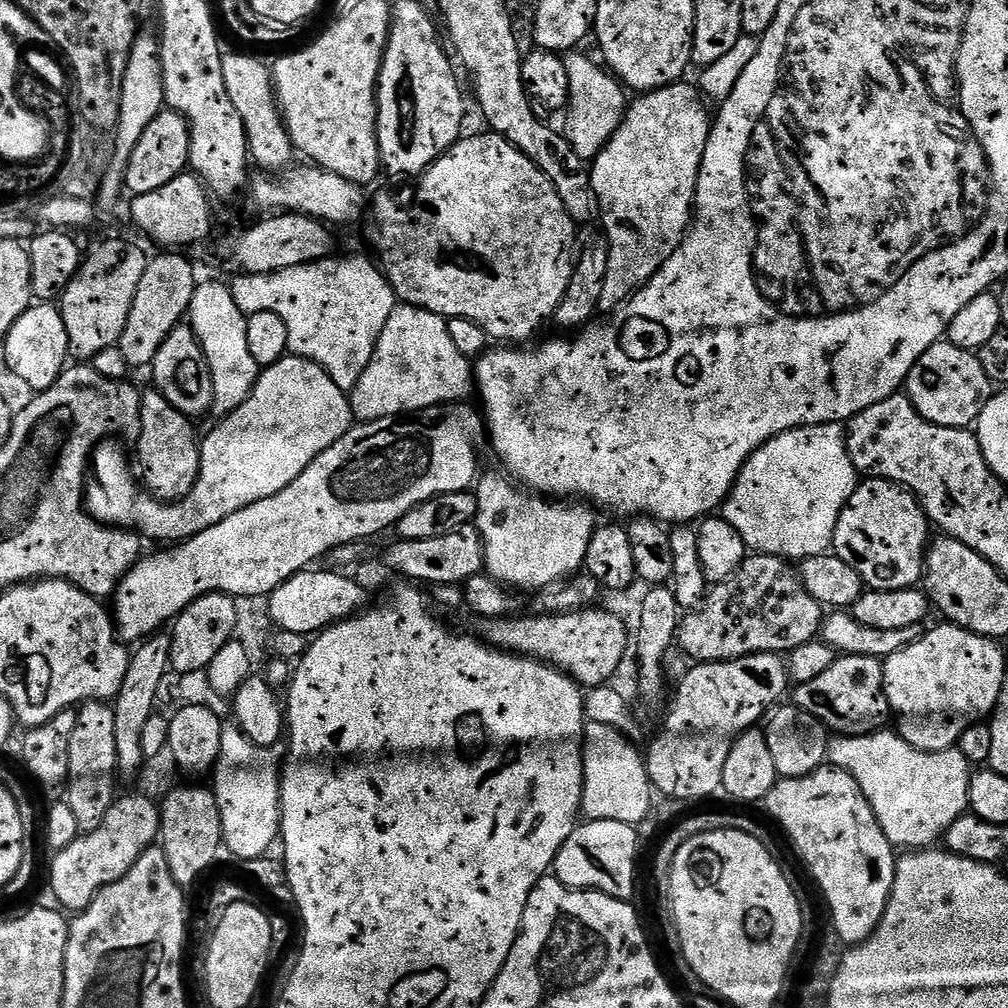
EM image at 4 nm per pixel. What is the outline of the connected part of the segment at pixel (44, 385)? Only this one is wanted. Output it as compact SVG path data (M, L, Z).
M48 302L33 304L11 327L2 348L7 369L22 377L34 391L52 388L67 365L66 356L70 354L69 338L59 309Z

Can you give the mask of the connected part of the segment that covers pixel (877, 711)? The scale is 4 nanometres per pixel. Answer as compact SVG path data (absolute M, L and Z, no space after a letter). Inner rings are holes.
M837 655L835 662L818 674L818 678L796 684L795 690L795 707L814 714L825 728L841 736L864 736L868 732L881 731L892 716L884 689L884 660L879 656Z

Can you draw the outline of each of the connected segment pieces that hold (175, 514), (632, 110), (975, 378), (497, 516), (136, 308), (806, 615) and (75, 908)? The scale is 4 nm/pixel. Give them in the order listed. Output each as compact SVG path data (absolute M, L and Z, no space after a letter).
M285 354L285 356L283 356L283 358L281 358L278 362L274 362L273 364L267 365L267 367L265 367L263 371L261 371L260 377L257 378L256 380L255 387L252 388L252 393L250 393L249 396L246 398L246 402L242 402L242 406L238 406L237 408L235 408L233 412L227 413L227 415L225 415L221 420L224 420L224 421L222 421L221 424L218 425L217 428L214 429L213 432L209 434L208 441L206 441L205 439L203 443L200 444L200 456L201 456L200 477L197 480L195 487L190 491L188 496L175 502L165 502L163 500L157 499L156 496L152 494L152 492L145 490L142 487L141 481L138 479L138 476L137 476L138 481L136 481L136 476L134 473L132 473L131 462L128 460L124 460L124 456L122 453L116 452L117 441L112 438L105 439L101 444L99 444L99 446L97 446L96 451L94 453L94 459L91 461L91 464L90 464L91 475L93 477L96 475L96 485L94 485L93 488L91 485L91 487L89 487L86 492L86 508L87 508L87 511L90 513L92 519L101 524L106 524L114 528L127 528L139 534L141 537L147 538L147 536L149 536L149 538L152 540L172 540L168 542L183 542L183 541L189 540L191 536L197 536L198 534L202 534L202 530L210 530L210 526L218 526L218 522L222 522L222 518L230 518L230 514L238 514L238 510L246 510L246 506L250 506L254 502L262 502L262 498L270 498L270 494L278 494L286 486L290 486L290 482L294 482L294 478L298 478L302 474L302 470L306 470L306 466L310 466L310 462L314 462L314 458L318 458L318 454L322 454L330 446L334 446L334 442L338 442L338 438L342 438L345 434L348 433L348 429L353 427L354 415L352 412L352 402L351 402L349 393L345 391L345 389L339 388L339 386L337 386L337 384L334 382L334 378L332 378L330 374L328 374L322 366L318 366L317 364L315 364L313 360L306 359L305 356L293 356L291 354Z
M688 82L655 88L653 92L637 95L635 99L629 103L624 120L610 142L606 142L606 146L590 164L594 194L598 194L600 216L604 220L603 235L608 241L608 265L599 307L604 314L611 314L620 305L628 303L631 296L663 266L666 258L674 254L682 237L689 231L694 219L702 158L706 154L706 142L712 129L705 97L699 87L692 85L691 88Z
M941 342L930 346L930 350L926 350L910 370L906 395L926 422L947 428L971 429L988 399L994 395L994 385L986 370L982 370L982 362L976 352Z
M503 471L486 472L474 488L478 502L474 527L484 540L487 575L521 593L539 593L577 575L585 567L587 548L598 524L593 509L584 502L545 498L525 490Z
M184 254L153 255L146 266L146 274L138 282L138 290L134 294L134 302L130 306L130 318L126 318L126 330L120 335L119 348L126 357L129 369L147 369L154 362L162 342L174 329L181 327L188 315L188 307L192 305L194 290L198 283L198 275Z
M759 554L749 555L744 564L734 573L730 579L721 584L711 585L710 591L701 601L699 607L691 609L681 619L678 629L678 648L681 648L688 656L693 656L693 661L702 664L715 664L717 660L737 660L743 656L753 656L759 652L774 652L777 654L790 654L798 646L806 646L811 640L817 639L821 635L826 619L826 608L818 602L818 598L814 598L809 594L804 581L801 580L799 571L789 561L785 560L783 556L761 556Z
M124 796L107 805L108 813L93 832L76 837L70 846L59 849L52 860L52 892L61 909L75 914L81 912L106 886L122 879L138 862L147 848L157 843L160 835L160 804L148 796Z

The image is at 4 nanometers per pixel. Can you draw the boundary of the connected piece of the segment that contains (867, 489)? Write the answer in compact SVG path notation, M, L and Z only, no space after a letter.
M868 478L857 483L850 502L842 510L840 521L834 530L832 548L835 555L842 558L842 562L850 562L850 566L858 570L871 591L914 588L925 578L925 557L930 545L928 528L930 529L928 515L921 508L920 501L903 484L895 484L893 480Z

